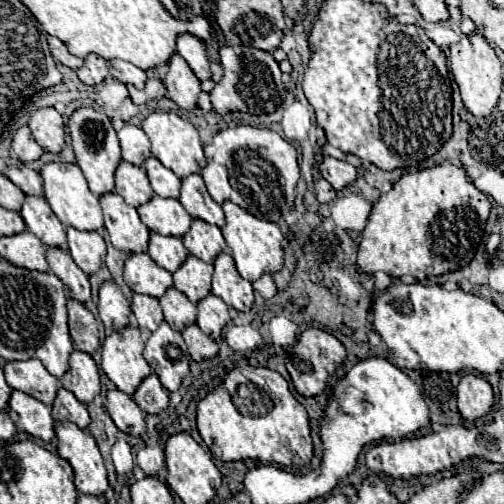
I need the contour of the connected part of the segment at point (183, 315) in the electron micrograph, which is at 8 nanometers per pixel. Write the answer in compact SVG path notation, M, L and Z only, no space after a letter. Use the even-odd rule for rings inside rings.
M173 286L165 290L165 294L159 298L159 304L163 308L167 324L173 330L181 330L195 322L197 306L185 294L179 294L179 290L175 290Z

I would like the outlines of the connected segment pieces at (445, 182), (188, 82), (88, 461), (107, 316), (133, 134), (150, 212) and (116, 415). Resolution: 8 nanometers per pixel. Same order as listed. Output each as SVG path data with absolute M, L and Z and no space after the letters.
M443 162L437 164L435 168L407 172L393 184L393 190L389 194L381 194L381 198L375 202L359 244L357 266L367 274L375 274L381 270L397 278L439 276L443 272L463 268L473 260L481 244L489 212L491 212L491 202L481 190L475 188L475 184L467 178L461 166Z
M175 52L169 60L169 72L165 76L167 94L181 108L193 108L197 104L197 96L201 92L201 82L195 78L195 72L187 66L185 58Z
M67 420L55 422L55 434L59 456L73 466L77 490L95 496L105 494L109 482L95 438Z
M113 280L101 284L97 308L99 308L99 318L103 320L107 332L119 330L129 324L129 314L131 314L129 300Z
M125 124L119 132L119 142L121 142L121 152L123 152L123 158L131 164L137 164L137 166L143 166L143 162L151 156L151 150L149 150L149 138L147 134L133 126L133 124Z
M153 196L149 202L137 208L143 224L165 236L183 236L189 230L191 216L185 212L179 200Z
M117 388L107 390L107 412L119 430L139 436L145 432L145 412L133 402L133 398Z

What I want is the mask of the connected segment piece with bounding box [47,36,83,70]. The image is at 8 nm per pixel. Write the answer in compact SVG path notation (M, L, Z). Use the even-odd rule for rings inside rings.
M47 36L47 42L49 42L49 48L51 48L51 54L53 54L55 62L61 62L63 66L69 66L69 68L73 68L73 70L77 70L77 68L83 66L83 60L77 58L77 56L73 56L73 54L69 54L67 46L65 46L59 38Z

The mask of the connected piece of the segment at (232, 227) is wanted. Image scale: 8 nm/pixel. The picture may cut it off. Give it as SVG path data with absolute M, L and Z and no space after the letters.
M225 202L223 212L225 212L225 220L227 220L223 226L223 236L227 240L227 246L231 248L231 256L237 264L239 274L245 280L253 282L265 272L273 274L273 272L281 270L281 266L283 266L283 246L281 246L283 232L279 228L279 224L257 218L233 202Z

